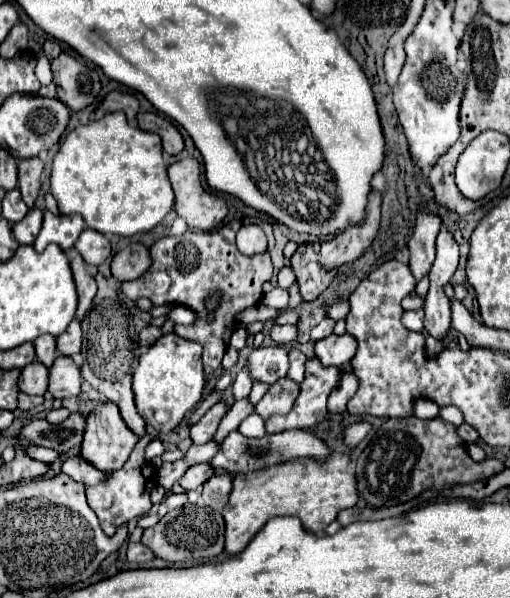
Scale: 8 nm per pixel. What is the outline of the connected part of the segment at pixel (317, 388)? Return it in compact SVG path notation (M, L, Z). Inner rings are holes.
M317 358L307 362L305 382L289 414L273 414L267 420L267 434L277 434L293 428L313 428L327 416L327 398L339 382L337 366L323 366Z

